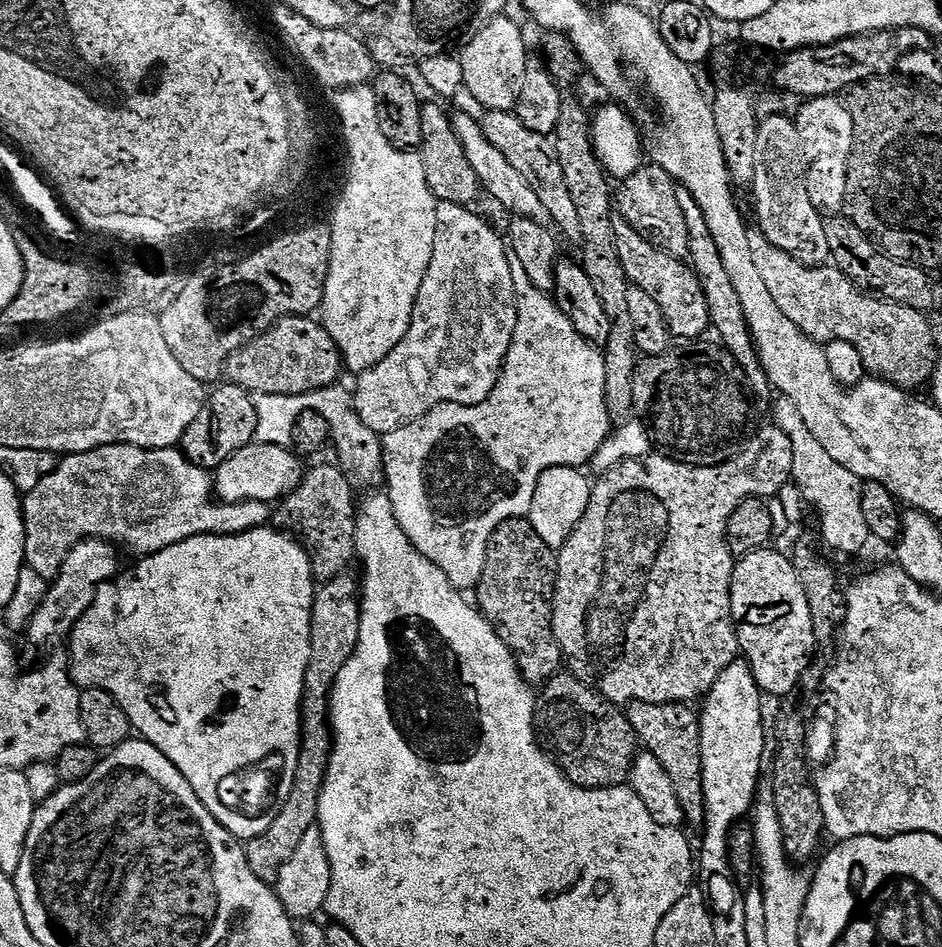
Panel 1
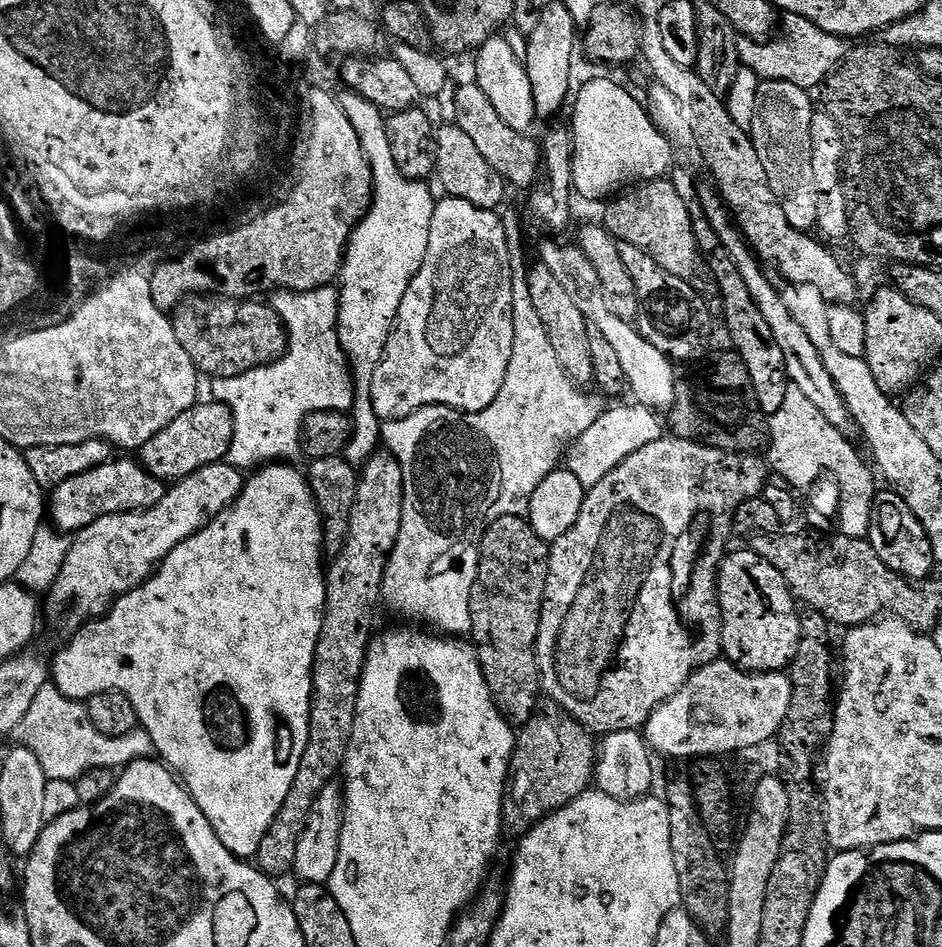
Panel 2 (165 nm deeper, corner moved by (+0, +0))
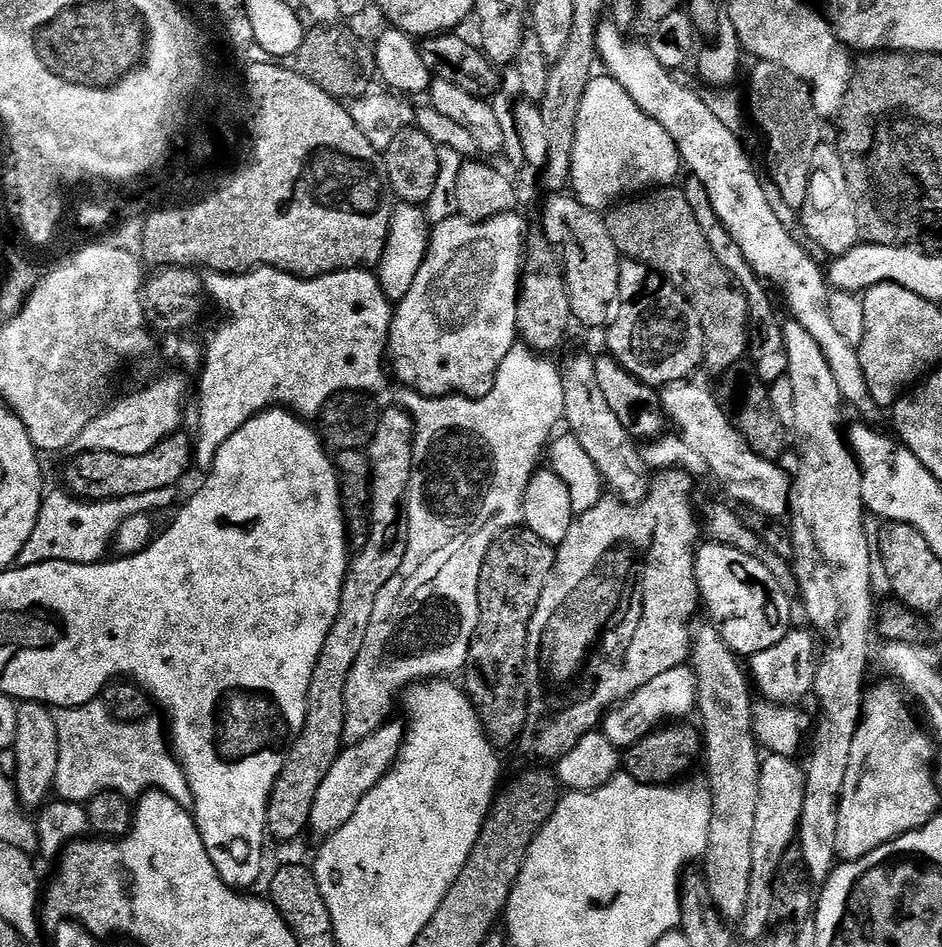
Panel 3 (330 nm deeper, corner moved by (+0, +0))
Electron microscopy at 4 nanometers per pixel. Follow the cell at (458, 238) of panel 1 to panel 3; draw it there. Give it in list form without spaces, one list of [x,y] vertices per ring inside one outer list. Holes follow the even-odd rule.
[[[507,212],[501,216],[495,216],[489,220],[467,220],[465,216],[452,214],[449,220],[444,220],[440,225],[433,227],[428,241],[428,253],[418,270],[418,278],[414,278],[414,286],[410,286],[410,294],[402,298],[395,305],[392,315],[392,326],[388,335],[388,354],[390,361],[390,372],[401,381],[403,387],[410,388],[421,396],[451,396],[459,394],[469,396],[471,400],[476,400],[478,396],[490,394],[490,390],[496,381],[498,370],[510,354],[510,350],[518,342],[516,329],[515,310],[520,301],[520,273],[526,259],[526,240],[524,244],[524,220],[516,212]]]

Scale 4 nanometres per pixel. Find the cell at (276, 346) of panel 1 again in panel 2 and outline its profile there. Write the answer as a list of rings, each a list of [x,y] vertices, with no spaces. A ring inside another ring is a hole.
[[[193,294],[171,313],[174,334],[182,350],[190,354],[190,362],[194,362],[197,372],[218,380],[234,378],[238,374],[272,364],[283,356],[288,349],[288,330],[271,303],[256,302],[252,298]]]

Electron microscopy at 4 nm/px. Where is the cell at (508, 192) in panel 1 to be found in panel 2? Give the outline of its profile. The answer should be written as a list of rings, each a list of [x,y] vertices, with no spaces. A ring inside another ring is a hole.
[[[544,242],[538,250],[539,263],[549,267],[550,274],[570,293],[570,299],[574,306],[582,310],[586,322],[594,330],[599,330],[610,342],[618,362],[622,365],[622,374],[626,381],[627,391],[632,392],[631,399],[637,404],[645,404],[647,408],[657,410],[671,409],[672,403],[676,401],[676,386],[678,383],[678,372],[675,372],[673,361],[658,346],[650,346],[646,338],[636,329],[631,320],[618,318],[606,298],[606,290],[602,290],[602,282],[598,272],[591,265],[586,254],[582,253],[579,245],[560,246],[554,242]]]

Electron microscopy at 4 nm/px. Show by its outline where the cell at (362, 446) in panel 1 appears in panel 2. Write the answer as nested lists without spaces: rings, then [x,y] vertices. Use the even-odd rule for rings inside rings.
[[[329,286],[309,292],[277,291],[271,297],[270,303],[288,330],[288,349],[284,351],[283,356],[272,364],[255,368],[246,374],[211,381],[211,399],[225,404],[232,411],[234,436],[228,447],[226,462],[239,469],[245,467],[244,463],[256,464],[252,466],[264,466],[269,462],[280,462],[285,459],[284,404],[309,404],[307,407],[312,410],[325,408],[331,412],[347,413],[354,402],[356,388],[352,384],[352,369],[342,350],[342,342],[338,338],[336,329],[340,309],[340,297],[337,289]]]

